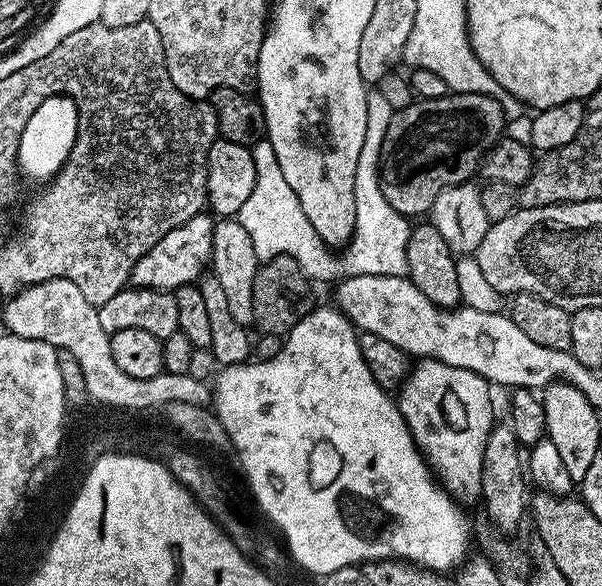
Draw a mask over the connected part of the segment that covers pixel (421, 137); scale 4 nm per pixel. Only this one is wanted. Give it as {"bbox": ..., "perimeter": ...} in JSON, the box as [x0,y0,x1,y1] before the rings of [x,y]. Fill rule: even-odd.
{"bbox":[380,91,506,216],"perimeter":[[[469,91],[449,93],[437,99],[421,98],[413,101],[406,109],[393,111],[390,129],[386,129],[380,150],[380,188],[386,201],[390,201],[390,205],[394,205],[394,209],[402,216],[427,216],[442,189],[469,182],[473,178],[472,174],[481,170],[484,156],[505,134],[504,126],[506,120],[500,101],[489,95]]]}

